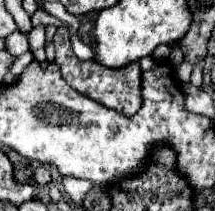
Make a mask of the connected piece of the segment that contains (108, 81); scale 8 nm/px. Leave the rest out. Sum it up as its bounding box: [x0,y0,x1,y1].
[54,29,142,115]

